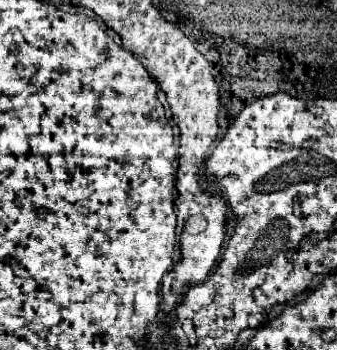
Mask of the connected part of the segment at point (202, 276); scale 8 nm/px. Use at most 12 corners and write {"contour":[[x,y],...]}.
{"contour":[[225,232],[181,236],[181,260],[163,308],[199,284],[223,248]]}

